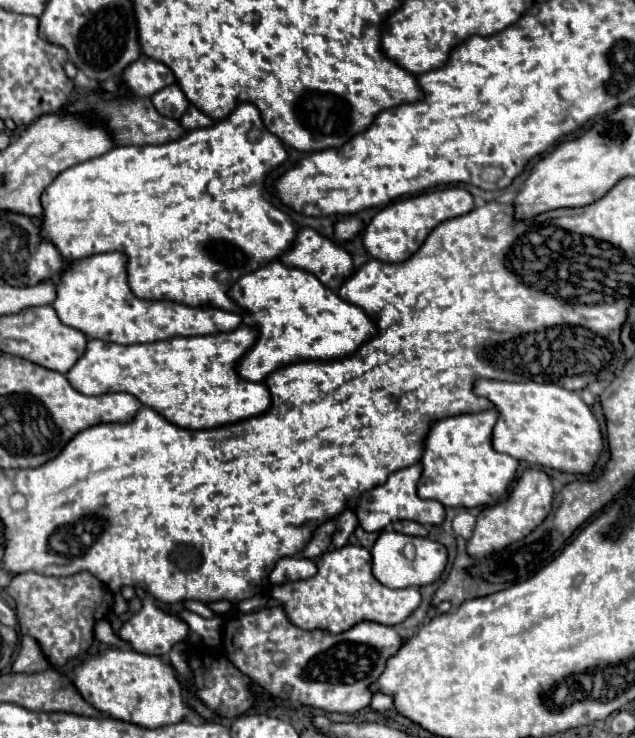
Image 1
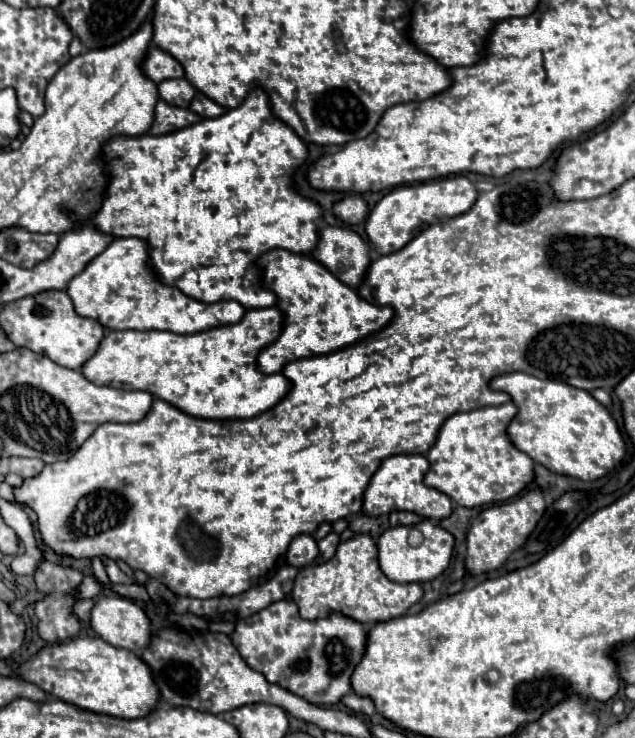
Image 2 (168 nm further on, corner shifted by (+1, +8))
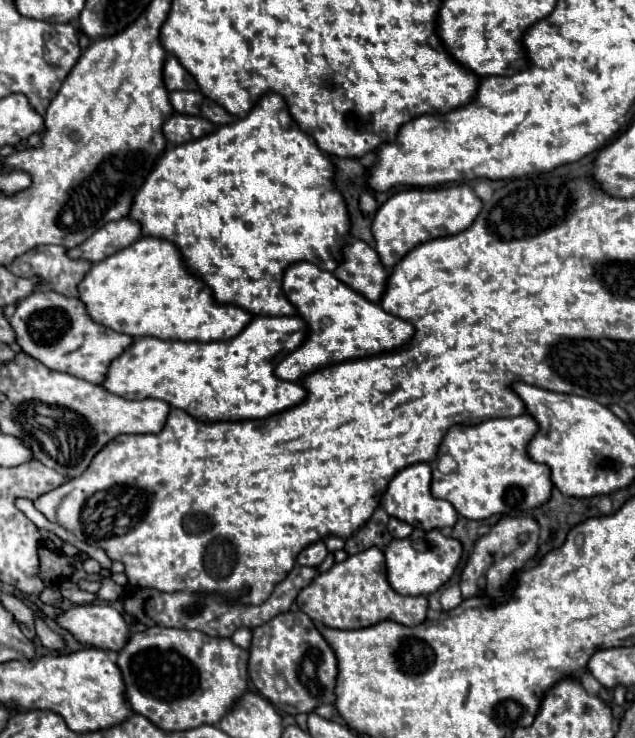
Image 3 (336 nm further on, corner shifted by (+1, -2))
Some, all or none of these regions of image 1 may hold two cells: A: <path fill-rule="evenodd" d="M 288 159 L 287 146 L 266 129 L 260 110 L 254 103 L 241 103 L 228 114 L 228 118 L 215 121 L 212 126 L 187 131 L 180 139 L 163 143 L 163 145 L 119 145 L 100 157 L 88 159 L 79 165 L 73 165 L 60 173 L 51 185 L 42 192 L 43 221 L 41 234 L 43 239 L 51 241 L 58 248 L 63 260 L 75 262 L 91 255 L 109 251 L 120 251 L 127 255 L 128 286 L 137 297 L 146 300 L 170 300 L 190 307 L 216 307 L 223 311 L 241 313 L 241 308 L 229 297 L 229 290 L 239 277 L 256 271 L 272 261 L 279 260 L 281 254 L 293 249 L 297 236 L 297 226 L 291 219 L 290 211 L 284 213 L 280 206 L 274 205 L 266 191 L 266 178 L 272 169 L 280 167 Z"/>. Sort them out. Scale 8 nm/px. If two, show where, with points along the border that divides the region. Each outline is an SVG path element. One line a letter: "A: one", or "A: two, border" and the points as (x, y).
A: one

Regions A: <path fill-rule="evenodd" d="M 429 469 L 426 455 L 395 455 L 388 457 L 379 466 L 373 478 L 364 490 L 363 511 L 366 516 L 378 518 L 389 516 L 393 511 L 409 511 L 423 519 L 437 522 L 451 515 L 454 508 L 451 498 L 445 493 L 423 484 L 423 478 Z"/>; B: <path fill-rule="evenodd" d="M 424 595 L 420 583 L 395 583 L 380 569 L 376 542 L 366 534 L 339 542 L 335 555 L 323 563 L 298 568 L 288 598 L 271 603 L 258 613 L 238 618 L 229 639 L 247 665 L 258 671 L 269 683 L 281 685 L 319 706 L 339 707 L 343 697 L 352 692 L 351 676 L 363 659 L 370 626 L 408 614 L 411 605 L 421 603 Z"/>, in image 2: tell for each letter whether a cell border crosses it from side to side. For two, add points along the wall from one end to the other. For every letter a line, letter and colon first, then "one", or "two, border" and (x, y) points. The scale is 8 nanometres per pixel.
A: one
B: two, border (289, 596), (303, 618), (318, 618), (338, 611), (368, 627)

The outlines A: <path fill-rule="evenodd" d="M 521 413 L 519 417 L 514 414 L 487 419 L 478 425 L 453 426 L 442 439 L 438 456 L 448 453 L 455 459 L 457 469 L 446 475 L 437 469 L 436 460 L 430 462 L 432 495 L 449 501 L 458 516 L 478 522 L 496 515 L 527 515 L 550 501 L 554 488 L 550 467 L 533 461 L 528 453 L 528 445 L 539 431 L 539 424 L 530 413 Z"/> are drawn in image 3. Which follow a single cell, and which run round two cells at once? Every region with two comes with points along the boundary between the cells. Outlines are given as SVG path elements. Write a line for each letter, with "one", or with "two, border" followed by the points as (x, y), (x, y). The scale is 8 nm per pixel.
A: one

